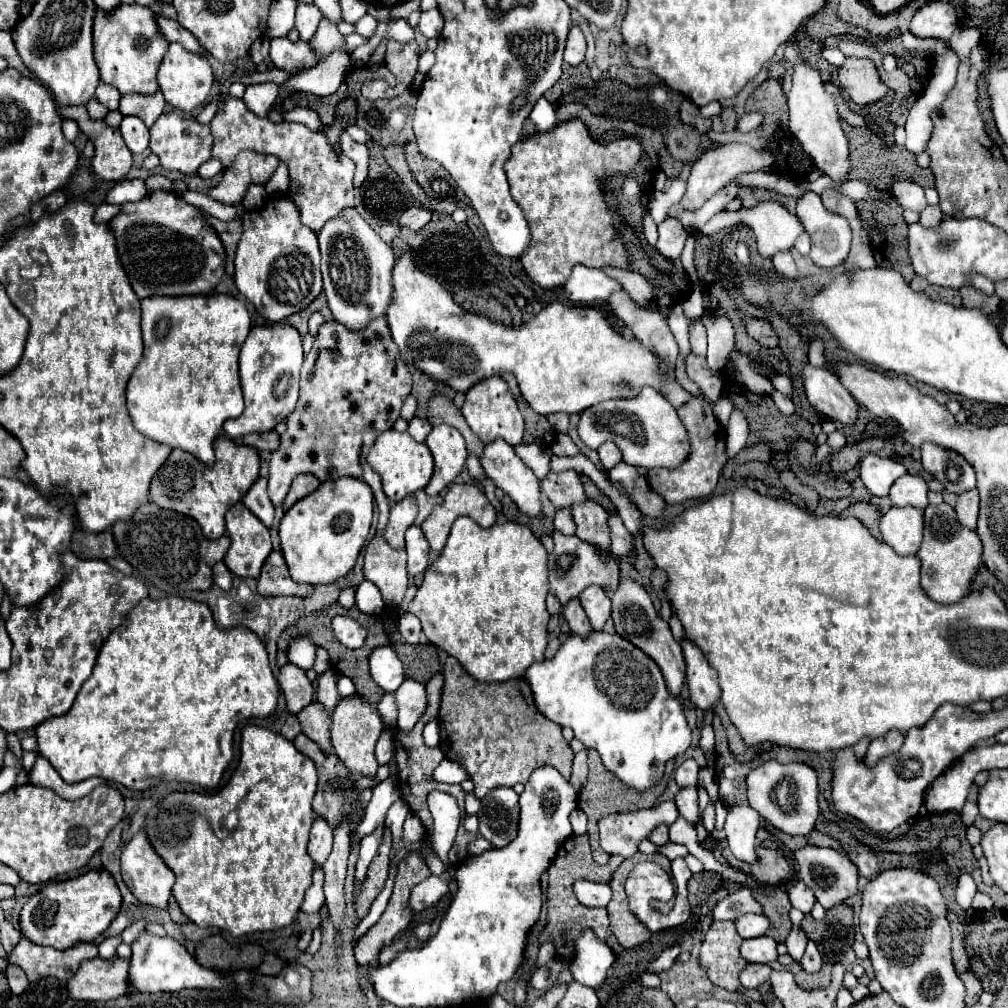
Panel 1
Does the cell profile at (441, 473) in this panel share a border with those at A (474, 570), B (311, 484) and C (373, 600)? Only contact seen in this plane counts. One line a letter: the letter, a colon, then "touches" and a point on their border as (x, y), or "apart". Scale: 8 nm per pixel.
A: apart
B: apart
C: apart

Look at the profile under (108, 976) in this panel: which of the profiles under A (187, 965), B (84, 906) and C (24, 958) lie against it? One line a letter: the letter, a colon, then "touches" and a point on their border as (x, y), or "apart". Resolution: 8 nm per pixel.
A: touches (126, 977)
B: apart
C: touches (79, 965)

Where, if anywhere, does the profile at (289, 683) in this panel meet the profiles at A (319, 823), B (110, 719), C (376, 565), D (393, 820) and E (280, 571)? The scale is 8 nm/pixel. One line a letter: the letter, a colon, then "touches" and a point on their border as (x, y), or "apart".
A: apart
B: touches (278, 683)
C: apart
D: apart
E: apart

